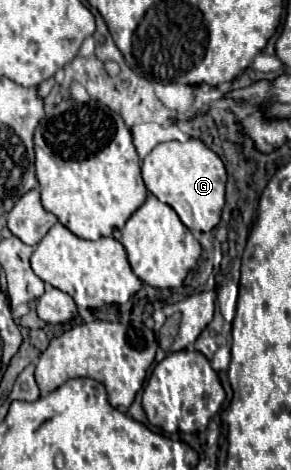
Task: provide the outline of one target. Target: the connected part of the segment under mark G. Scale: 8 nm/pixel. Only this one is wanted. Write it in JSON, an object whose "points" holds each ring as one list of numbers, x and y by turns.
{"points":[[189,139,185,143,167,141,159,143,141,165,143,181,147,189,169,207,175,209,179,219,191,231,211,231,221,221,225,205,227,171,215,151,211,151,201,139]]}

